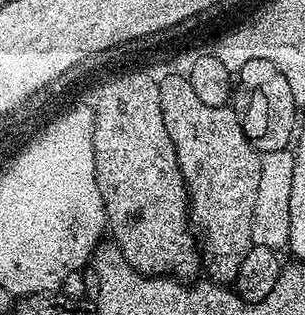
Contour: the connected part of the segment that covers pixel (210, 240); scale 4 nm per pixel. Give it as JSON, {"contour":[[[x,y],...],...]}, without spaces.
{"contour":[[[170,74],[159,81],[160,112],[164,116],[164,128],[172,136],[176,148],[176,160],[184,176],[186,191],[190,197],[190,216],[200,235],[200,253],[204,274],[218,284],[230,284],[244,264],[244,256],[254,247],[252,240],[252,211],[256,209],[256,192],[260,192],[260,164],[263,155],[244,136],[244,128],[238,113],[230,106],[213,106],[202,103],[192,89],[189,77]]]}

